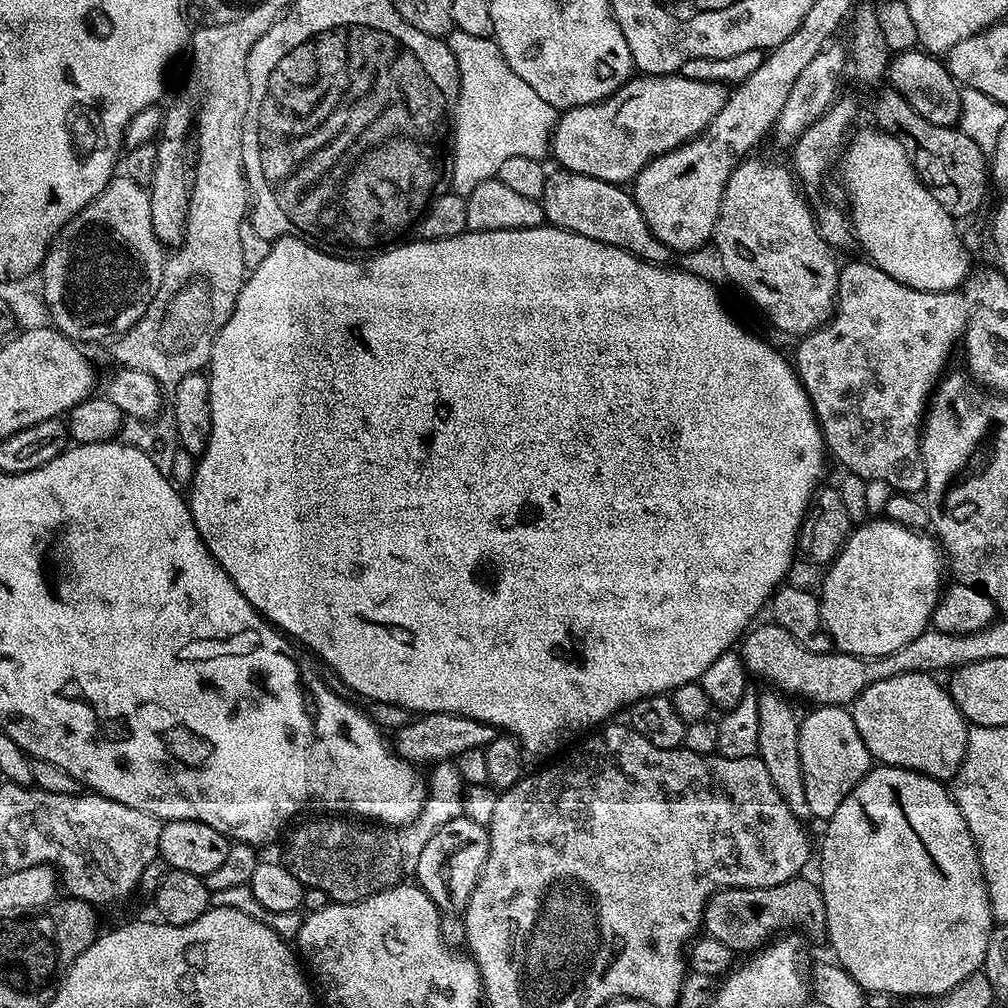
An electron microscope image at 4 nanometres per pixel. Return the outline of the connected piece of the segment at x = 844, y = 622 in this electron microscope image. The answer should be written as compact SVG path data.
M872 518L869 524L864 524L855 529L845 542L844 547L832 560L828 573L824 576L824 585L818 588L820 597L820 613L822 614L822 622L824 628L830 634L833 645L839 651L850 654L851 656L889 656L894 650L898 650L902 646L906 646L906 642L910 642L914 638L918 638L918 634L929 631L932 612L936 609L936 604L940 601L940 593L942 591L942 583L940 584L940 560L942 564L942 549L931 535L925 534L923 531L915 528L907 528L906 526L898 526L898 522L890 522L887 518Z

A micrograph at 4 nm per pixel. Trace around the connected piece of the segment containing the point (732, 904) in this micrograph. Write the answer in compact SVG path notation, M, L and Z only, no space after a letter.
M806 876L790 879L774 887L724 888L707 900L703 910L703 931L738 954L757 951L792 925L808 932L816 943L822 946L828 944L824 895L819 885L813 879L806 879Z

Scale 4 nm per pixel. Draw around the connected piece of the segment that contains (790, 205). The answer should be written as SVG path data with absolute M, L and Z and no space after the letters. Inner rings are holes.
M745 158L737 164L726 182L726 190L722 190L722 206L718 214L716 235L714 237L716 252L720 255L720 264L724 267L725 274L764 311L765 318L768 319L778 331L785 332L786 335L793 336L793 338L809 336L814 330L821 328L823 324L829 323L834 315L834 309L836 307L836 287L838 286L838 278L840 277L840 268L835 260L837 257L834 255L834 249L830 246L826 246L826 242L822 242L822 234L818 234L818 226L816 225L814 214L808 205L808 199L805 198L791 167L784 165L783 168L782 165L775 164L772 160L752 159L756 158Z

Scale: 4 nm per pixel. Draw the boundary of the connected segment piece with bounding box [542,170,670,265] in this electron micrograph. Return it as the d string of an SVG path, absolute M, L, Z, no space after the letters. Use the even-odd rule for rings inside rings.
M552 170L548 174L542 203L545 221L553 228L594 238L594 242L618 246L651 264L669 263L670 249L654 238L650 226L646 226L646 218L642 218L642 210L638 210L636 200L627 187L602 182L586 174Z

